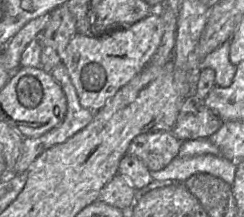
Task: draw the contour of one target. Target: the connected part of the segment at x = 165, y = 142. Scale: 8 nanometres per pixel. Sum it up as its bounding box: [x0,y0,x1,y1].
[127,131,183,172]

